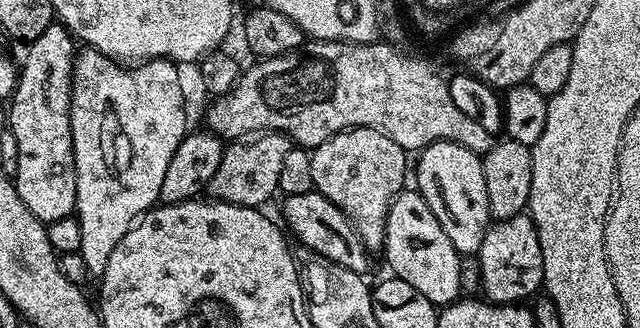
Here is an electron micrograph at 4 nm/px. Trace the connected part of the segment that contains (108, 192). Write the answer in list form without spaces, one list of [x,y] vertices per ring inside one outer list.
[[[91,48],[81,49],[72,63],[70,128],[76,169],[74,216],[82,228],[79,252],[86,262],[89,275],[103,275],[106,264],[110,264],[110,252],[118,248],[118,240],[126,236],[140,215],[148,213],[160,202],[162,180],[166,176],[166,167],[170,165],[170,156],[174,156],[189,129],[180,70],[177,63],[169,62],[167,58],[151,58],[149,62],[129,68]]]

